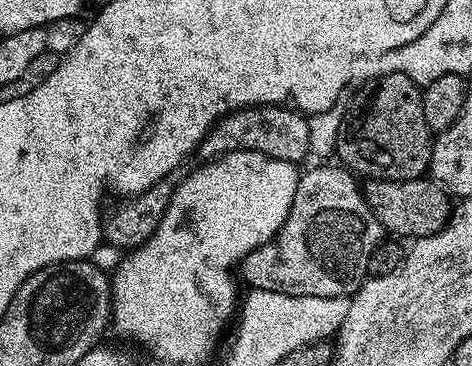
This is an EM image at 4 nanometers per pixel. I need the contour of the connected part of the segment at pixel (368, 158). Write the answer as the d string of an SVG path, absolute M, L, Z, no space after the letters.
M401 72L375 77L351 108L346 108L334 154L342 166L363 177L389 181L424 178L431 165L433 133L425 121L421 87Z

